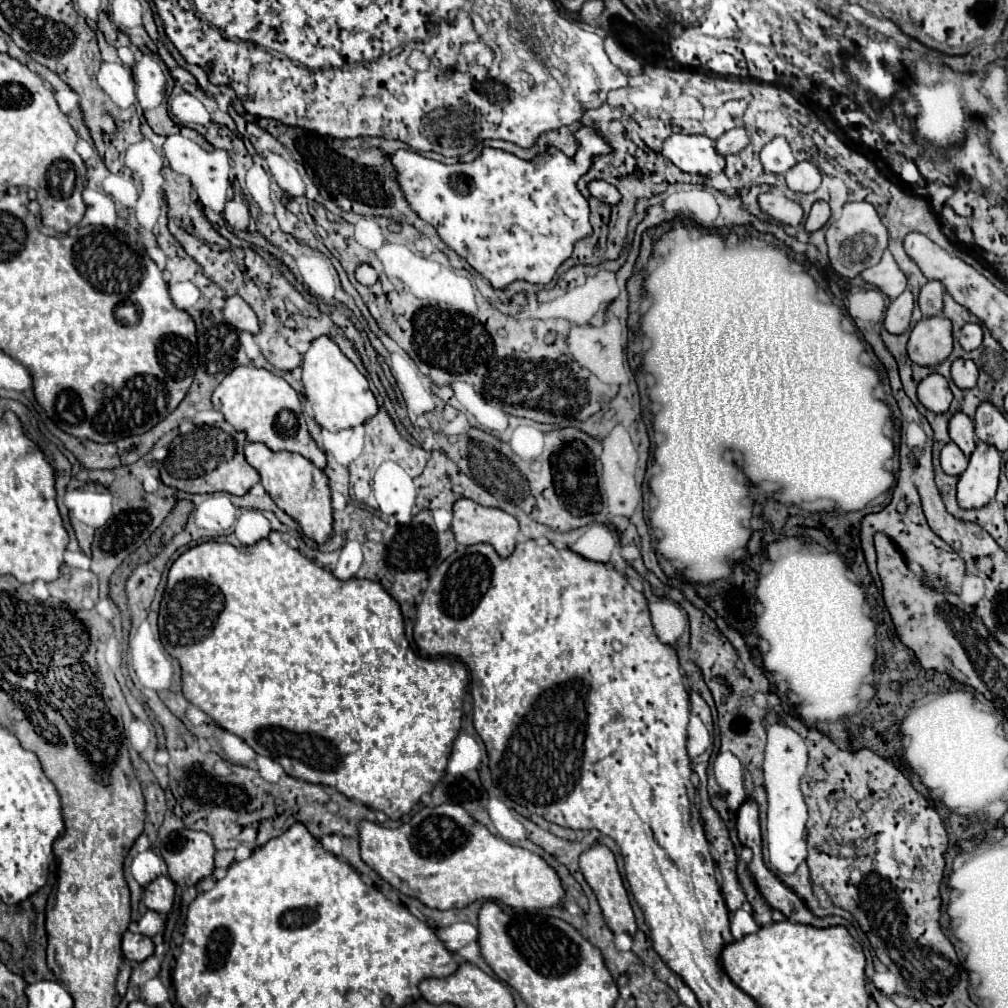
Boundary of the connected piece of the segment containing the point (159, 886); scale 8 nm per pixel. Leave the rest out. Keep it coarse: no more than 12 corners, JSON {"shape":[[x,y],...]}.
{"shape":[[159,876],[145,888],[145,906],[159,914],[173,908],[175,884]]}

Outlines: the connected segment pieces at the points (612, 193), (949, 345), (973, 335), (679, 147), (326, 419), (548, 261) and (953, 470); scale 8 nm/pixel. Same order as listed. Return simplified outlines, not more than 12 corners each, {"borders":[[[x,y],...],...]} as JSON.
{"borders":[[[605,180],[587,184],[591,196],[601,202],[617,204],[617,188]],[[923,316],[907,352],[919,366],[943,362],[953,350],[951,322]],[[979,324],[961,328],[959,344],[963,350],[975,350],[983,340]],[[673,134],[663,156],[683,172],[717,174],[725,158],[703,134]],[[329,336],[303,356],[305,398],[339,432],[377,414],[367,378]],[[611,148],[471,164],[397,150],[413,210],[495,288],[587,236],[575,182]],[[953,442],[943,446],[939,458],[945,474],[961,474],[967,456]]]}

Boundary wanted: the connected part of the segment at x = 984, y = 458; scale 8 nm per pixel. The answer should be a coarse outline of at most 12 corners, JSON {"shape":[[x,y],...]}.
{"shape":[[977,440],[959,476],[961,508],[981,508],[997,490],[1001,454]]}

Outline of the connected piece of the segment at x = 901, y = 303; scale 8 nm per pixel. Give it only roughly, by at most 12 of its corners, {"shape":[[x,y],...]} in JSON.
{"shape":[[911,290],[891,300],[885,328],[901,334],[909,328],[913,312]]}

